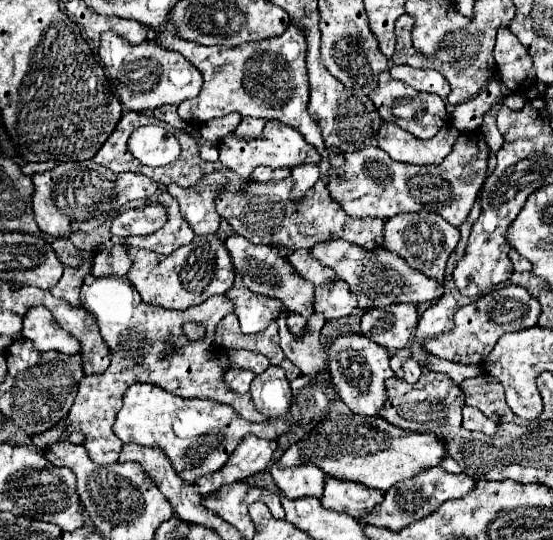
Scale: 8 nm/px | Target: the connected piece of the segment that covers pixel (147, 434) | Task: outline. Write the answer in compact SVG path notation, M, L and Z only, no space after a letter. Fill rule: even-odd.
M133 383L123 395L123 407L117 413L113 431L123 443L161 449L171 461L177 477L195 485L199 477L221 469L245 435L253 433L257 437L277 439L289 431L289 421L271 419L267 423L251 423L239 417L229 405L209 399L183 399L155 385Z

